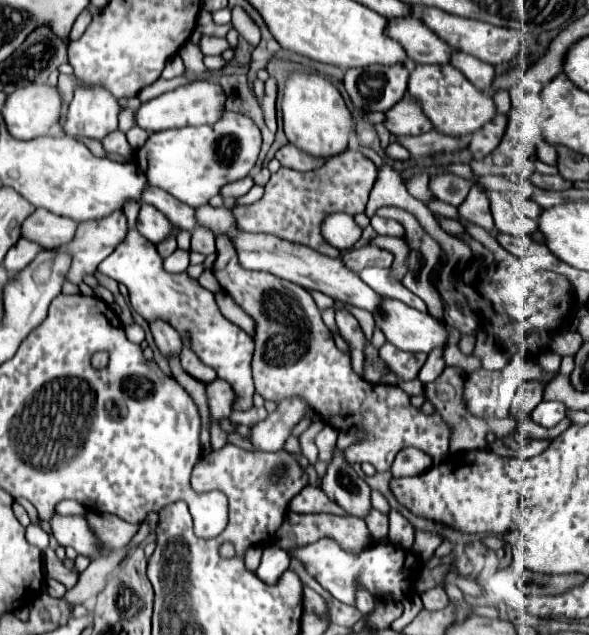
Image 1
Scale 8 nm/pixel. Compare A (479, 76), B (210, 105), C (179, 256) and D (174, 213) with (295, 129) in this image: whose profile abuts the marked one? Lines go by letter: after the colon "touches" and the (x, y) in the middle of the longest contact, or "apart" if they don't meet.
A: apart
B: apart
C: apart
D: apart

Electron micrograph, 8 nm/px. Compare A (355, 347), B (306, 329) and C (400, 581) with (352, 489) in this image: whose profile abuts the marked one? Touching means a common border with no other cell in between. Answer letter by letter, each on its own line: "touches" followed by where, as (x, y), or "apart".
A: apart
B: touches (345, 458)
C: apart

